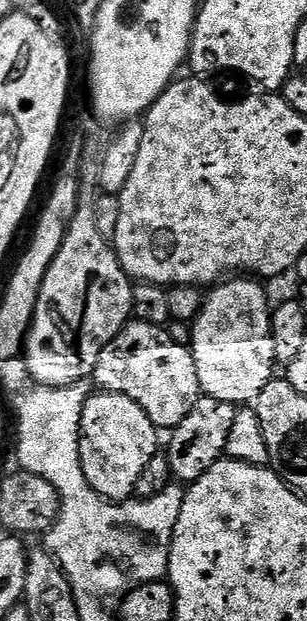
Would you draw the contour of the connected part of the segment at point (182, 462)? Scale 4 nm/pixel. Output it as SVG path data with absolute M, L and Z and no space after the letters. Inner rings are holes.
M202 395L196 405L192 405L192 413L188 413L188 417L180 421L180 425L172 428L169 432L170 444L167 447L165 444L164 454L171 476L179 484L195 483L200 477L204 477L204 473L208 473L208 469L212 469L212 465L216 465L218 459L225 456L228 433L232 429L232 421L236 421L237 412L235 404L220 401L211 395Z

